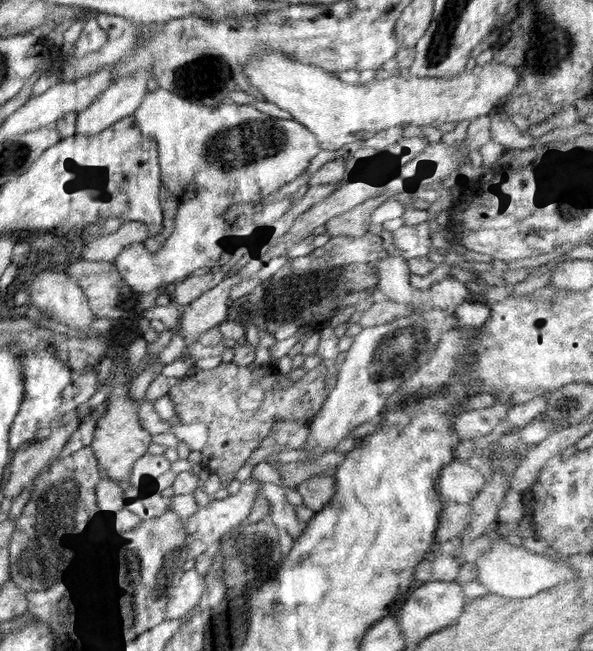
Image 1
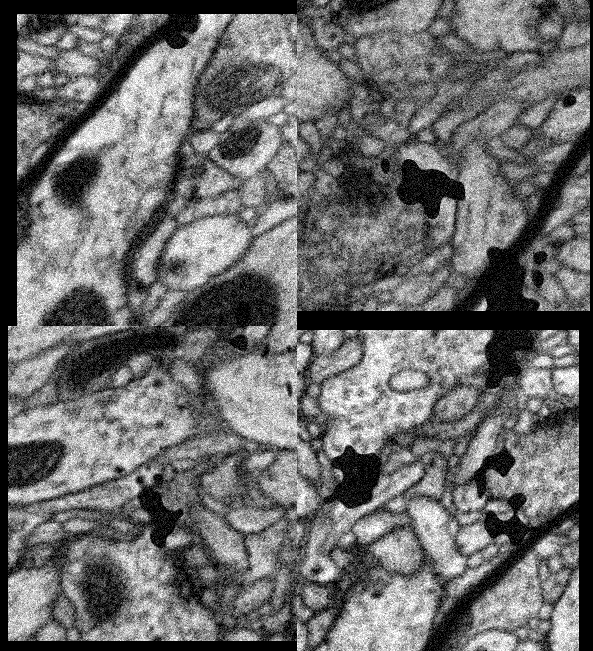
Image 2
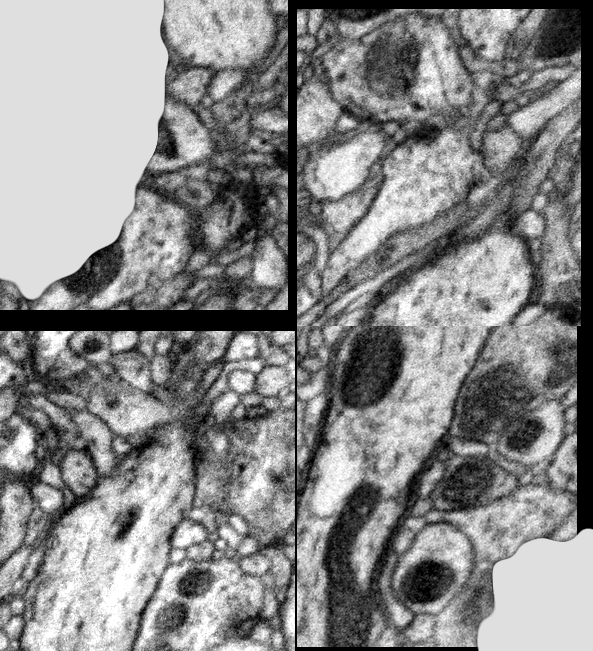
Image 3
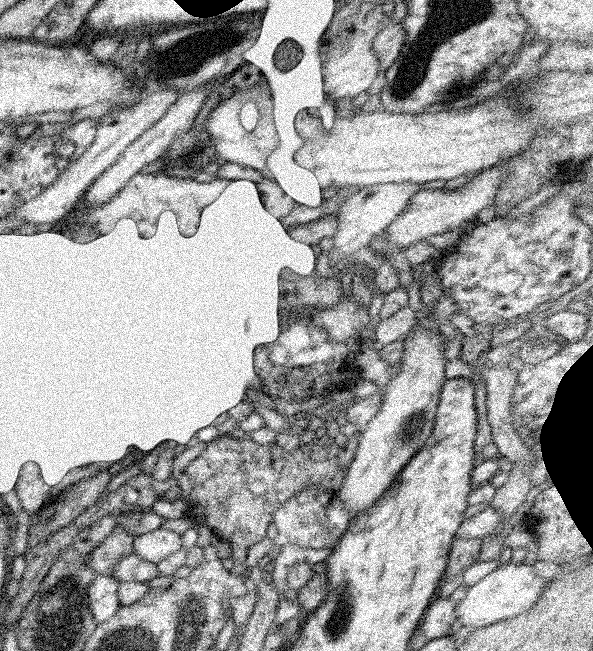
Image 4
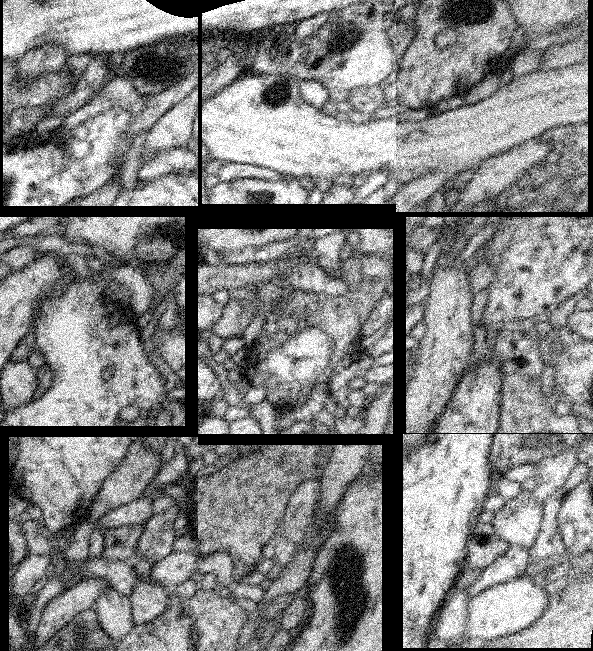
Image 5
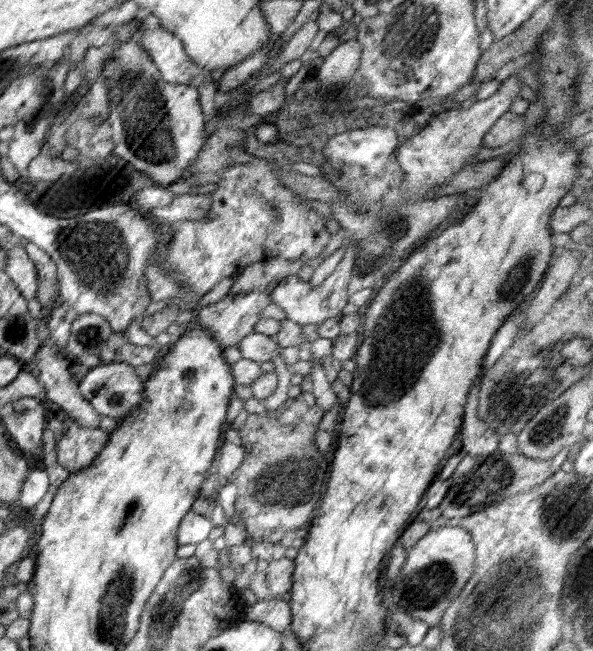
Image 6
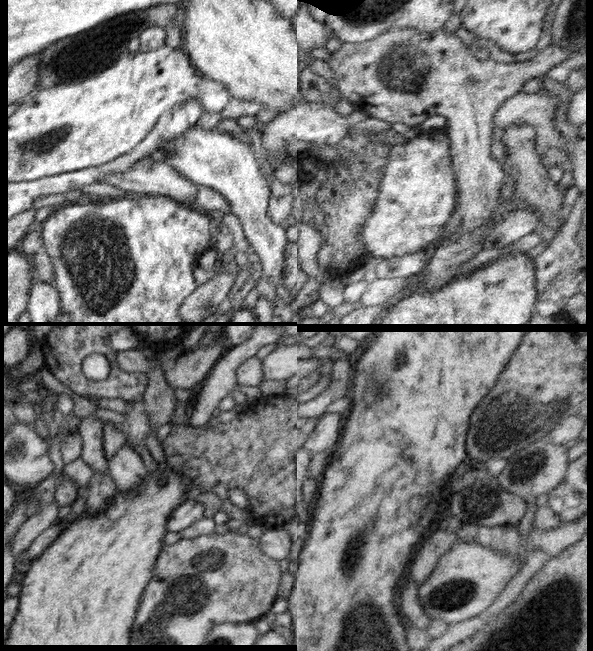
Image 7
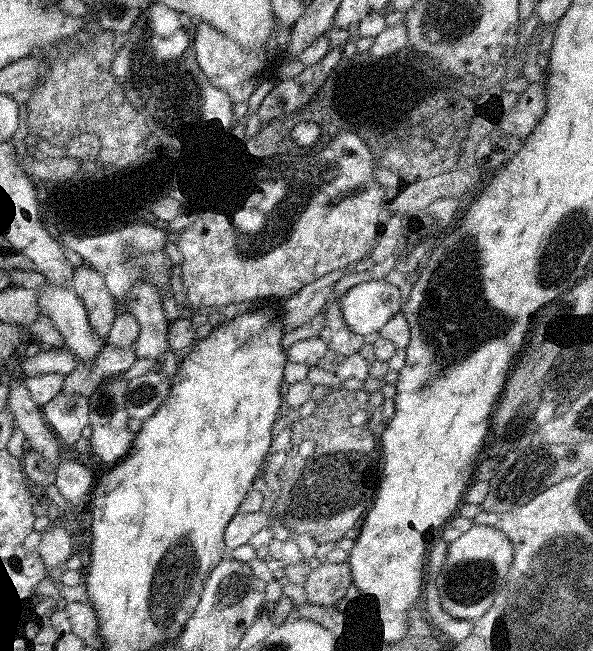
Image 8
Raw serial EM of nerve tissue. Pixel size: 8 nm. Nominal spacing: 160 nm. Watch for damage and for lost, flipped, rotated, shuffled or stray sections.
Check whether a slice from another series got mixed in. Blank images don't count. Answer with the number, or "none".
none

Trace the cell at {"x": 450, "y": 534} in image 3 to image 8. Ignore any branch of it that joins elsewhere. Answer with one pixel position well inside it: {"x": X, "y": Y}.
{"x": 477, "y": 565}

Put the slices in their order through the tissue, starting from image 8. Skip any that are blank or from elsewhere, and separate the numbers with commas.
8, 6, 3, 7, 2, 5, 4, 1

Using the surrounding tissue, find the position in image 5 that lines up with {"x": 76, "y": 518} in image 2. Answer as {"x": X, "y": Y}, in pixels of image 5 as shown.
{"x": 30, "y": 247}

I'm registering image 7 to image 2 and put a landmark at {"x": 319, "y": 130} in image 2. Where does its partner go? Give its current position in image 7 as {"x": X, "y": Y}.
{"x": 306, "y": 138}

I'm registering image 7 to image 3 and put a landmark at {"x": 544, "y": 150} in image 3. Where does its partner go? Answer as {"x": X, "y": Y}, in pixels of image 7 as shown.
{"x": 562, "y": 140}

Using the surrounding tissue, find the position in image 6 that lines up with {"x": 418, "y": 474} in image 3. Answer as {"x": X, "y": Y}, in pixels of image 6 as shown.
{"x": 435, "y": 478}

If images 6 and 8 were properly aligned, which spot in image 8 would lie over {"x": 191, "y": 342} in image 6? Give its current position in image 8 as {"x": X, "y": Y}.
{"x": 233, "y": 344}

